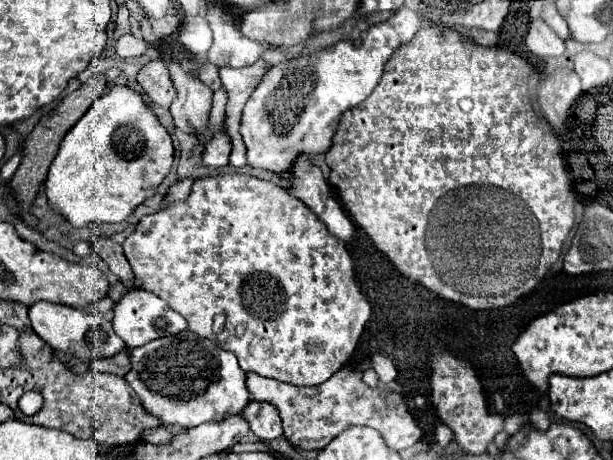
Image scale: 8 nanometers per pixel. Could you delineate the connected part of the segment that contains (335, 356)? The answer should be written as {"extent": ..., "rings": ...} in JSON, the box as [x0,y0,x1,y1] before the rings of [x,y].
{"extent":[124,174,372,386],"rings":[[[218,174],[218,176],[206,176],[206,178],[196,180],[192,184],[192,192],[186,200],[168,204],[160,212],[144,216],[138,222],[136,232],[124,240],[124,254],[126,254],[128,262],[132,264],[132,272],[136,276],[138,286],[144,288],[144,290],[154,292],[160,298],[164,298],[170,304],[172,310],[176,310],[178,314],[182,314],[186,318],[188,330],[196,332],[202,338],[214,340],[212,318],[216,314],[224,314],[226,324],[228,324],[228,332],[230,332],[230,336],[226,340],[226,350],[230,350],[238,356],[240,368],[244,372],[256,372],[260,376],[276,378],[276,380],[282,380],[282,382],[288,382],[288,384],[294,384],[294,386],[322,384],[334,372],[338,372],[340,368],[349,363],[354,348],[358,344],[358,338],[361,337],[364,326],[366,326],[372,312],[366,296],[357,286],[354,262],[352,262],[352,256],[350,256],[348,248],[340,240],[336,240],[328,232],[328,228],[300,200],[296,200],[288,192],[284,192],[282,186],[278,186],[274,182],[268,182],[268,180],[258,180],[258,178],[246,176],[246,174]]]}

